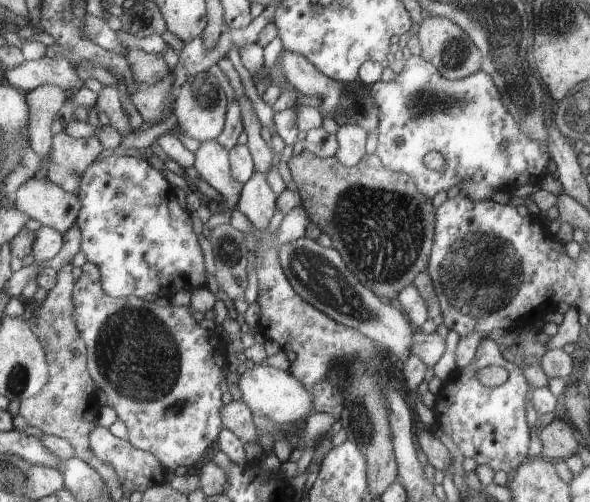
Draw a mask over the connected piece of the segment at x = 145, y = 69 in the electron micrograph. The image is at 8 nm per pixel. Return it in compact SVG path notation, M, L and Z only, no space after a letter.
M130 49L125 59L131 64L132 75L136 75L136 83L155 85L164 77L168 77L171 72L164 57L160 54Z

